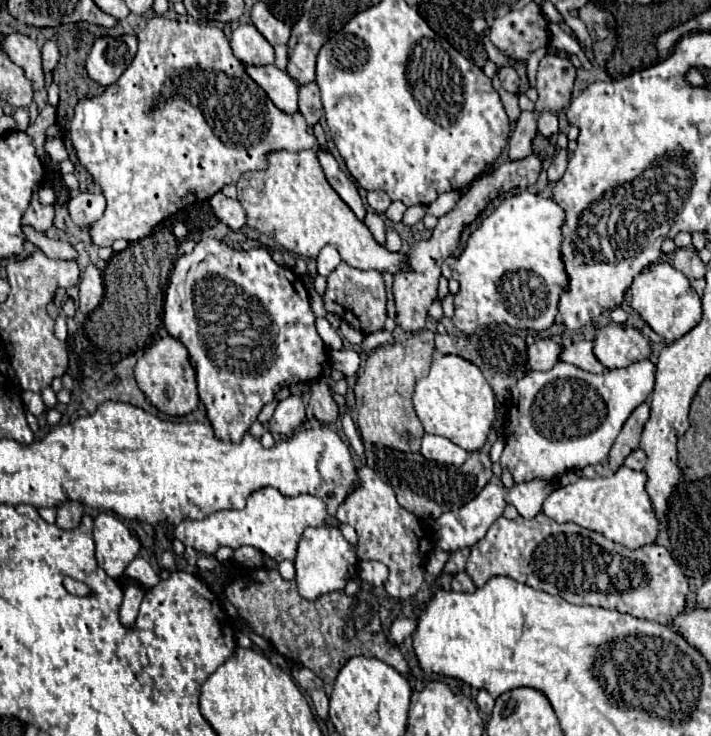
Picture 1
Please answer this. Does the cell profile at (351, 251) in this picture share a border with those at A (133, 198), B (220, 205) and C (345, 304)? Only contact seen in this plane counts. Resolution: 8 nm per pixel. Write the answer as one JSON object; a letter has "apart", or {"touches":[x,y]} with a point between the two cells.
{"A":{"touches":[267,160]},"B":{"touches":[244,211]},"C":{"touches":[361,269]}}

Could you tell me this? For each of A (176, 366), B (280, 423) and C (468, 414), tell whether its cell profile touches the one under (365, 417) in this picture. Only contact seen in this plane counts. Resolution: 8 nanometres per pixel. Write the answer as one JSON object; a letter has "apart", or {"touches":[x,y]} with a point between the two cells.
{"A":"apart","B":"apart","C":{"touches":[412,397]}}

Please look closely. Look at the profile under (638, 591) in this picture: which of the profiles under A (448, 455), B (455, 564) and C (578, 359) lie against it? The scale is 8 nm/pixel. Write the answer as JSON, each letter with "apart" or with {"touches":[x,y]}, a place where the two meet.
{"A":"apart","B":{"touches":[467,558]},"C":"apart"}

